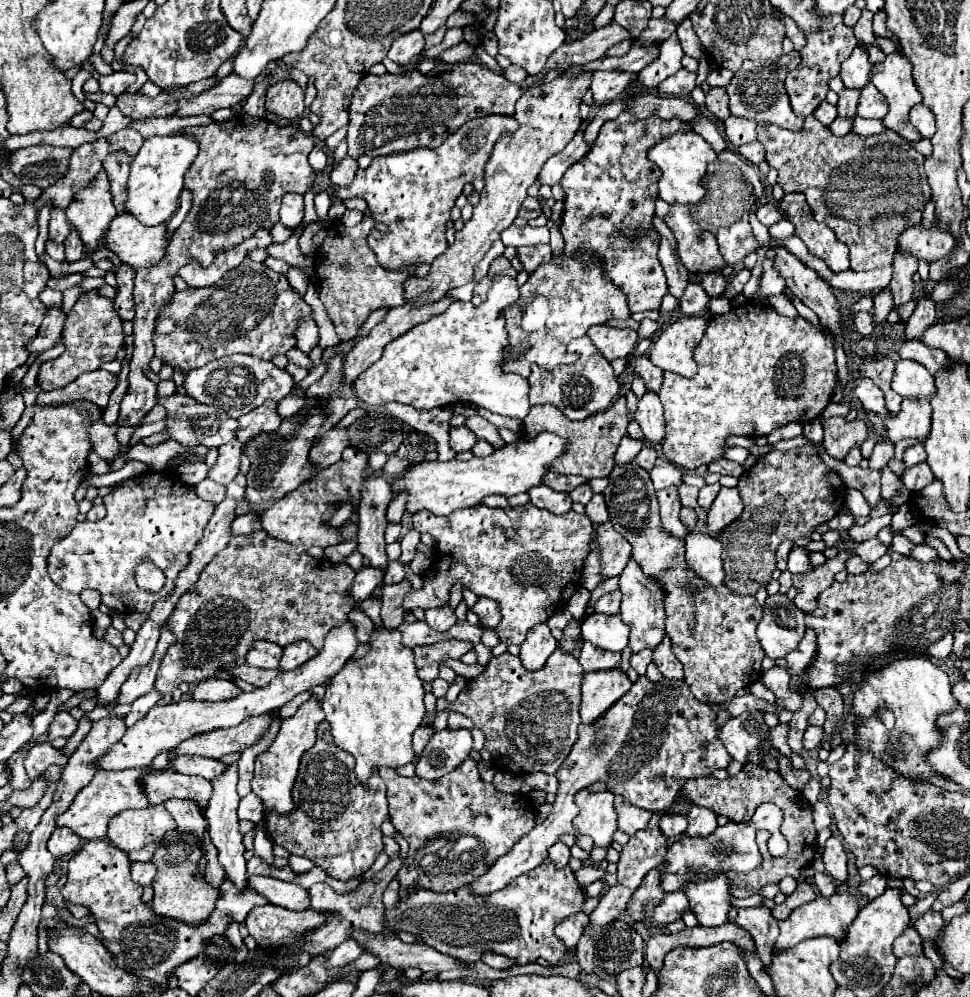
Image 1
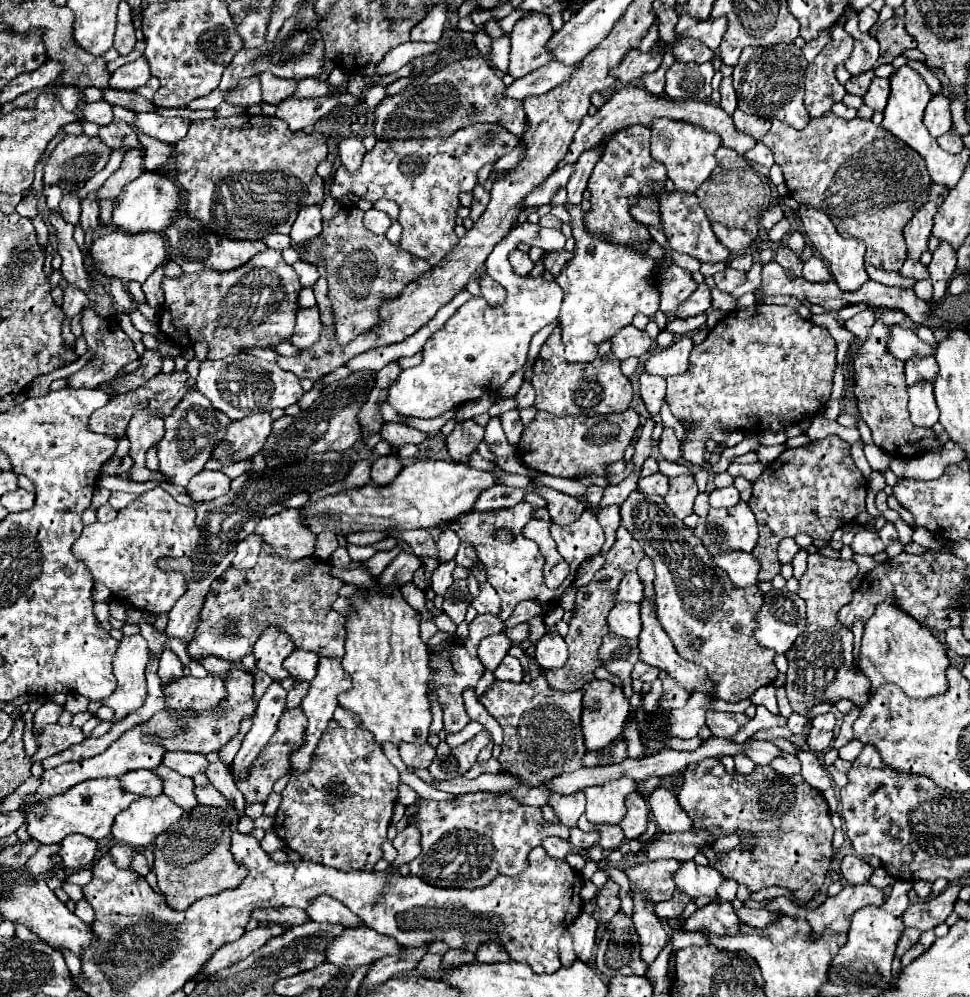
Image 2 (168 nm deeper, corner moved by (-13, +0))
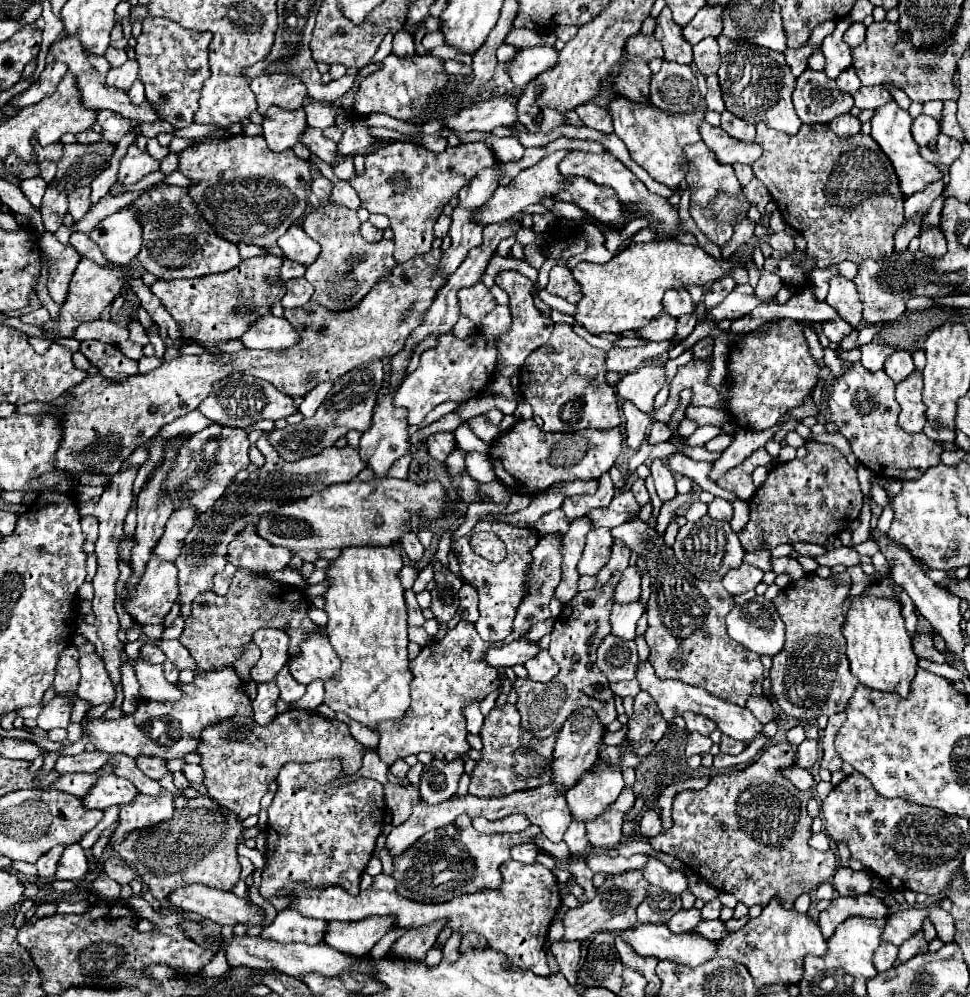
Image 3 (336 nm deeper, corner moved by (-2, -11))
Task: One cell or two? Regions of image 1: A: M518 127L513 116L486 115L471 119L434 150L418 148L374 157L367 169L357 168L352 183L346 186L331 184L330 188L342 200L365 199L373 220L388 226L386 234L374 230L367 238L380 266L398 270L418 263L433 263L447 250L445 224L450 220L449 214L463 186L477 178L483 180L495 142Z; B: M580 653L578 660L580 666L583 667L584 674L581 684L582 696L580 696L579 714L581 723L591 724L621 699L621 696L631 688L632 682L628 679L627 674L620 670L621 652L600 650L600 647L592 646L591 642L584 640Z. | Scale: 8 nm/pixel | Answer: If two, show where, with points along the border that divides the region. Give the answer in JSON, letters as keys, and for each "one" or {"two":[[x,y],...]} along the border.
{"A":"one","B":{"two":[[619,669],[601,670],[584,672]]}}

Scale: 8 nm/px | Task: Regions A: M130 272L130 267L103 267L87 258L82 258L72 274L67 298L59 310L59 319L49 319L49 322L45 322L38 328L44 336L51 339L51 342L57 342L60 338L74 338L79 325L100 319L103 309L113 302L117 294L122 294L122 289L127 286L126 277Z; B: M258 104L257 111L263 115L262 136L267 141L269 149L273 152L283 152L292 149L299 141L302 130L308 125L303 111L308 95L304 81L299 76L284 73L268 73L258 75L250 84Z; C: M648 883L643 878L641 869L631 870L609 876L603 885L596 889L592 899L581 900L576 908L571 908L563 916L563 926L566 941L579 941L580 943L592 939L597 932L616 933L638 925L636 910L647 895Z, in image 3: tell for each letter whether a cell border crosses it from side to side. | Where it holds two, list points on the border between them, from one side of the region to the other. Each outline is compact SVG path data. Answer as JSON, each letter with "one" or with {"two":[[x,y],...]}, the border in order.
{"A":"one","B":{"two":[[302,109],[288,110],[274,105],[269,107],[264,114]]},"C":"one"}

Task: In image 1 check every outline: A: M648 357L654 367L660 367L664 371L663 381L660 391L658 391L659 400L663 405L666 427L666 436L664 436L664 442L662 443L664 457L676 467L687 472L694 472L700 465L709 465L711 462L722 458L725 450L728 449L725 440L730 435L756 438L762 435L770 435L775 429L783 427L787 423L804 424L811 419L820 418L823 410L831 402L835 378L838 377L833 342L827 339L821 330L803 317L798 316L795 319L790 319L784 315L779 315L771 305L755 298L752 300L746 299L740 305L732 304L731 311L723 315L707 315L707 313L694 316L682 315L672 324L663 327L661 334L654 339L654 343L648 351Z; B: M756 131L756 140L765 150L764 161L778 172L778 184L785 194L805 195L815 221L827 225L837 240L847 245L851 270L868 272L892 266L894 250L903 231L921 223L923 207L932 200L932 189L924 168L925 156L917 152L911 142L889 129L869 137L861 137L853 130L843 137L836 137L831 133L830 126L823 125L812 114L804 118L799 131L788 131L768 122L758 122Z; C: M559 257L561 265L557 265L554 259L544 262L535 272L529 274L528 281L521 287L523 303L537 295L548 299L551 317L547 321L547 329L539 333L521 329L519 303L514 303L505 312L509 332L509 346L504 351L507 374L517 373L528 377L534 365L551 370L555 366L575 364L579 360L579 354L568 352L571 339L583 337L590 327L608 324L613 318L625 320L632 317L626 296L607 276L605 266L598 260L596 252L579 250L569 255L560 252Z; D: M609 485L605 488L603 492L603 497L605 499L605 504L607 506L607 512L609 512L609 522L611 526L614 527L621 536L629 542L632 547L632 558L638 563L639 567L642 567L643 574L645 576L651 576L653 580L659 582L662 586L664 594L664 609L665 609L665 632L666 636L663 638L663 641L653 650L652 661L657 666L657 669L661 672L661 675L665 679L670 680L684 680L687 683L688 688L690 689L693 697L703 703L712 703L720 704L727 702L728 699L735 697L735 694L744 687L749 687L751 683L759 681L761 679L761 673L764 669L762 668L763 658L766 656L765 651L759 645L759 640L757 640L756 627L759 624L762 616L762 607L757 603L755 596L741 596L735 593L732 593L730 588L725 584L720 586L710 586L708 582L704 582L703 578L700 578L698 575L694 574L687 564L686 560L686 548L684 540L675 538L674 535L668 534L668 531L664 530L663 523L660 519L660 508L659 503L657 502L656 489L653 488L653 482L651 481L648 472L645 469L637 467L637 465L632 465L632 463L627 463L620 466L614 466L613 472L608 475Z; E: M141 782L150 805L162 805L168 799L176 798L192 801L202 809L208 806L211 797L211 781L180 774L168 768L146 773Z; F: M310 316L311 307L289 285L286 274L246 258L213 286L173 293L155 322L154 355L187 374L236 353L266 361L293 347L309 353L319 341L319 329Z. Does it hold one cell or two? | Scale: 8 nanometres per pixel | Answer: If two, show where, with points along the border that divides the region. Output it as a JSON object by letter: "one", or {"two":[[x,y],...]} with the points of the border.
{"A":{"two":[[709,315],[707,326],[692,353],[694,374],[683,376],[664,371]]},"B":"one","C":"one","D":{"two":[[666,636],[670,640],[672,654],[682,665],[684,679]]},"E":"one","F":{"two":[[309,317],[304,317],[293,331],[296,346]]}}

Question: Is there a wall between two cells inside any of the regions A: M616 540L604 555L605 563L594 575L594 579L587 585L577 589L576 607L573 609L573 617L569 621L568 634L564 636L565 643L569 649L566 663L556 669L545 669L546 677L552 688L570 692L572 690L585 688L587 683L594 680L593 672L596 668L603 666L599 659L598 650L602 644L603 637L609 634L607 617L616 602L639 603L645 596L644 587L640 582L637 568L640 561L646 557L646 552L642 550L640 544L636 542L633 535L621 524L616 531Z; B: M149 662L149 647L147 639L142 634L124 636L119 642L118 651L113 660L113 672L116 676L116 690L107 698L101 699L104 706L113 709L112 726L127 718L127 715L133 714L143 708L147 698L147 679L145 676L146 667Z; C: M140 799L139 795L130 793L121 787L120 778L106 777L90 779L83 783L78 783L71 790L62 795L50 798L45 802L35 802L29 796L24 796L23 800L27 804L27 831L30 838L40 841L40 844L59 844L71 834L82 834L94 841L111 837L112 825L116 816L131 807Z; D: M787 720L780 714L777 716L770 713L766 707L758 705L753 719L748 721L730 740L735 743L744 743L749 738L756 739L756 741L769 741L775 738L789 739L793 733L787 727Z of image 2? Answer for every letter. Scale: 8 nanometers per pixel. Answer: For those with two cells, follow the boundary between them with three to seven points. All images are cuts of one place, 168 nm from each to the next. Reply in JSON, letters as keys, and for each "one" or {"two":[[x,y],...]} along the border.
{"A":{"two":[[636,570],[628,572],[619,581],[615,592],[617,601]]},"B":"one","C":"one","D":{"two":[[786,725],[761,727],[751,737]]}}

